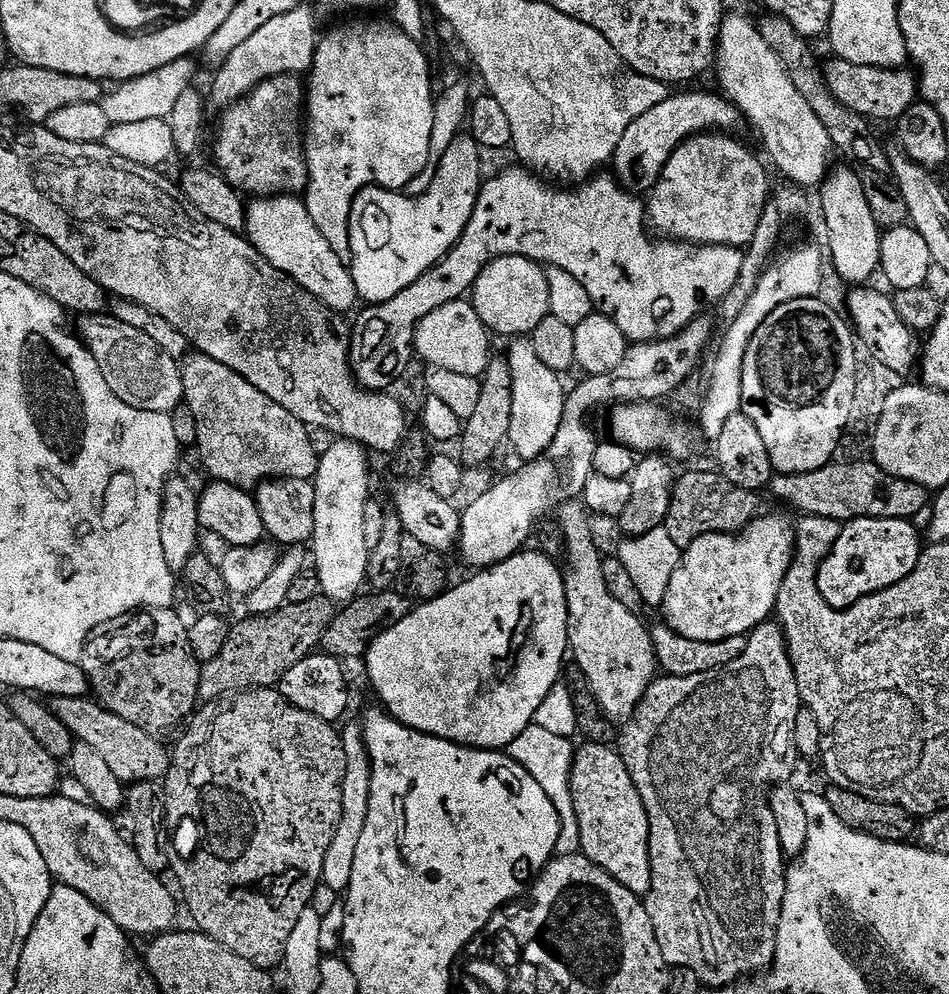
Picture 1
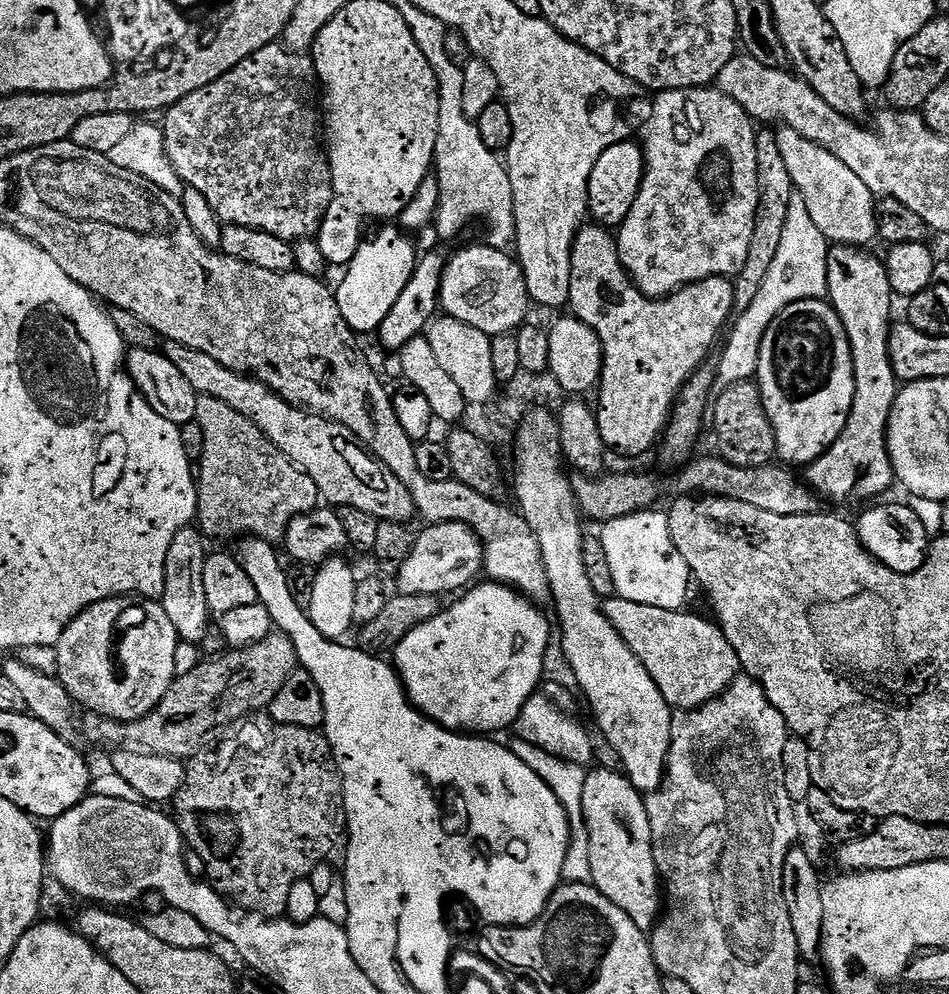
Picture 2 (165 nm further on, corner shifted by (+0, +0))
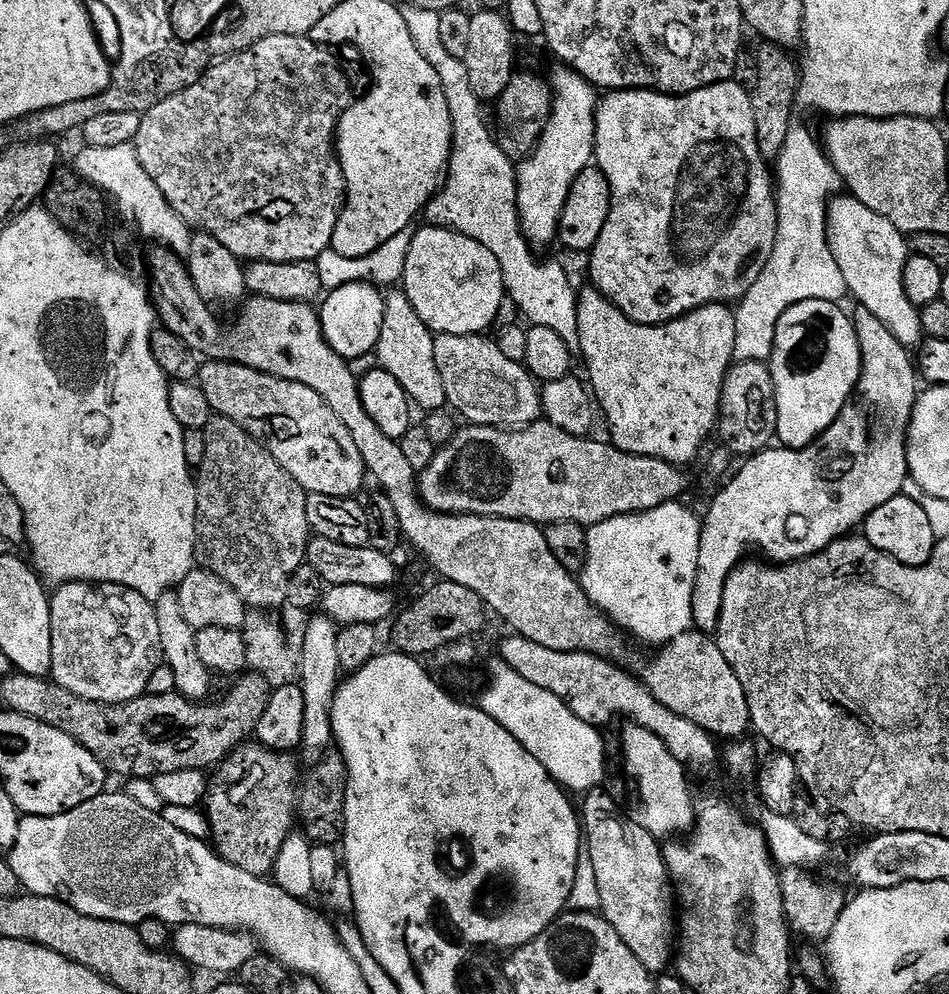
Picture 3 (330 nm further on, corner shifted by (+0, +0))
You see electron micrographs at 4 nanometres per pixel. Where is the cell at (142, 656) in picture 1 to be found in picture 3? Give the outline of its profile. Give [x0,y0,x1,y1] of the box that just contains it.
[50,584,162,704]

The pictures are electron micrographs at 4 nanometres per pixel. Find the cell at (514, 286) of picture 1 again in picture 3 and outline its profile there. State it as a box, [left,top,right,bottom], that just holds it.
[402,227,506,336]

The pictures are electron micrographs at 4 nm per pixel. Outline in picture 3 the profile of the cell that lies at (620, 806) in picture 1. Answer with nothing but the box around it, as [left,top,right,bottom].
[582,790,678,974]

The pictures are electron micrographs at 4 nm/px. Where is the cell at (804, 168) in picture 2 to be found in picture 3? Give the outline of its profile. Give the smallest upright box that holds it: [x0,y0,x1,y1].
[828,194,925,349]

